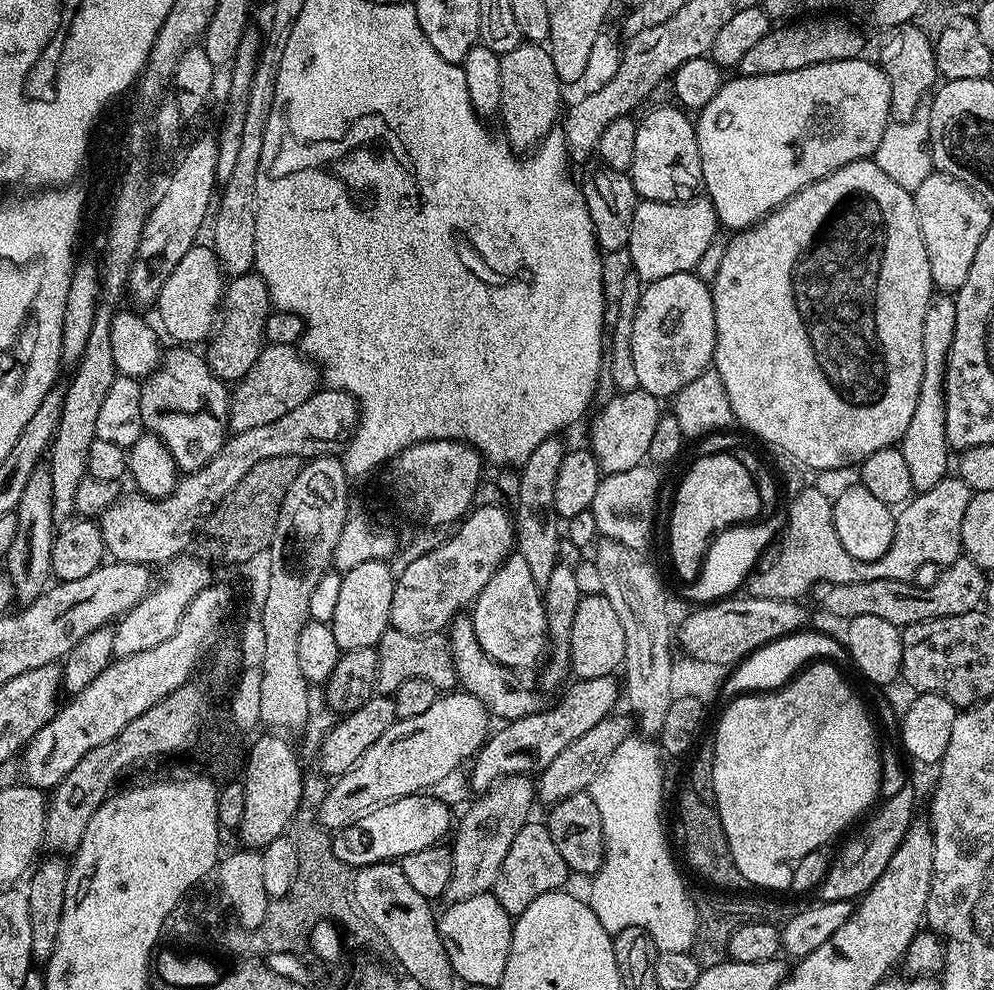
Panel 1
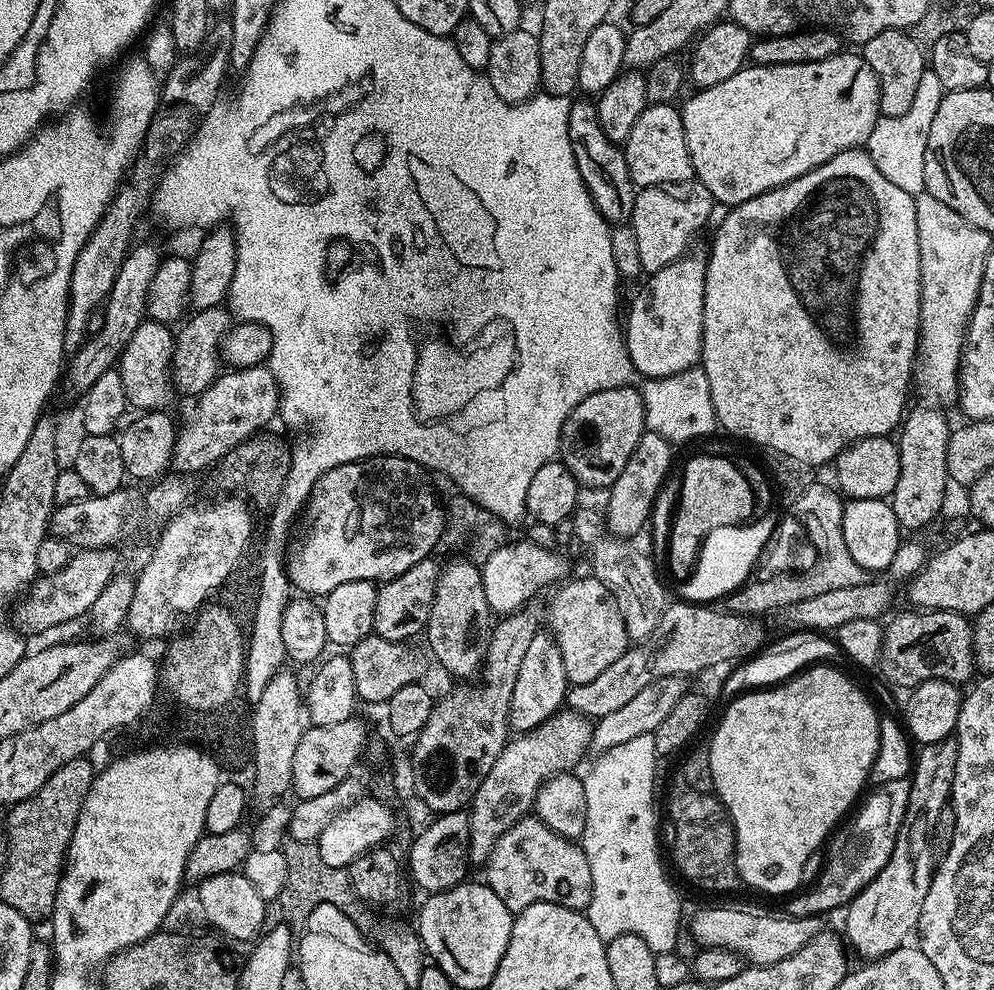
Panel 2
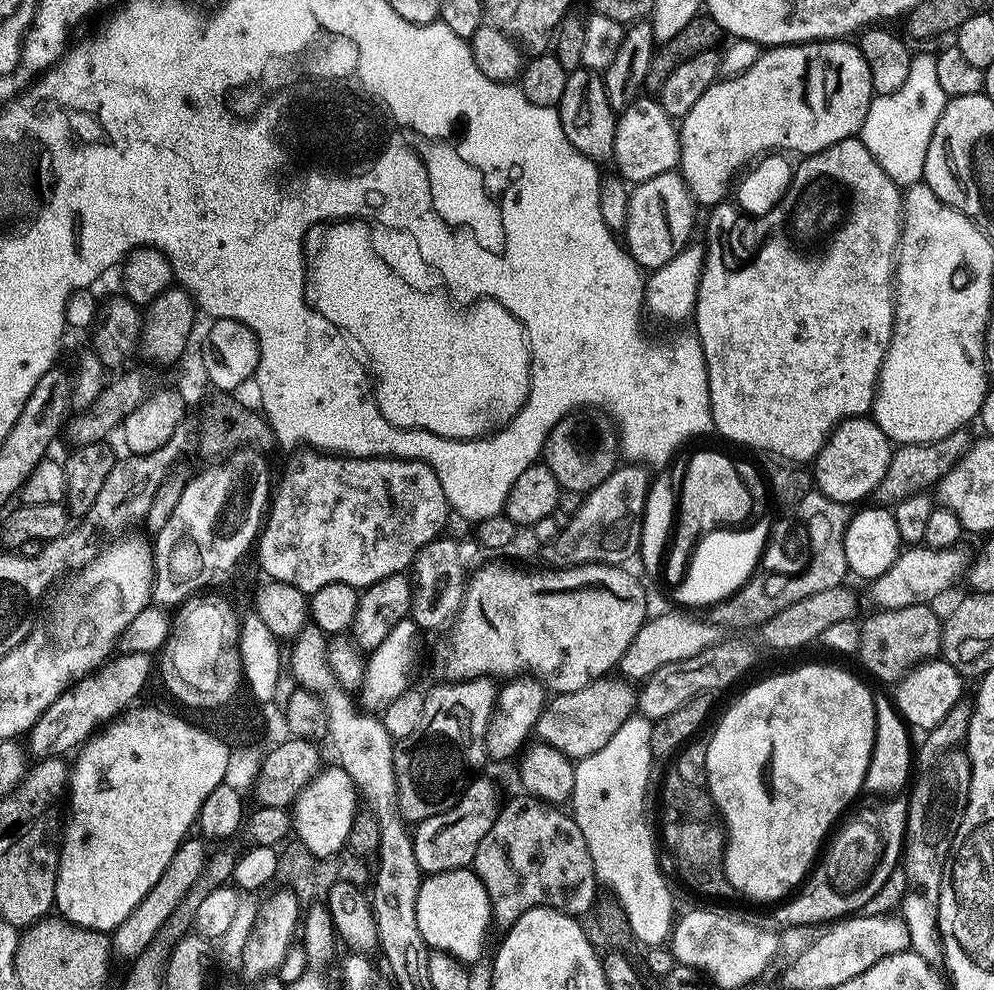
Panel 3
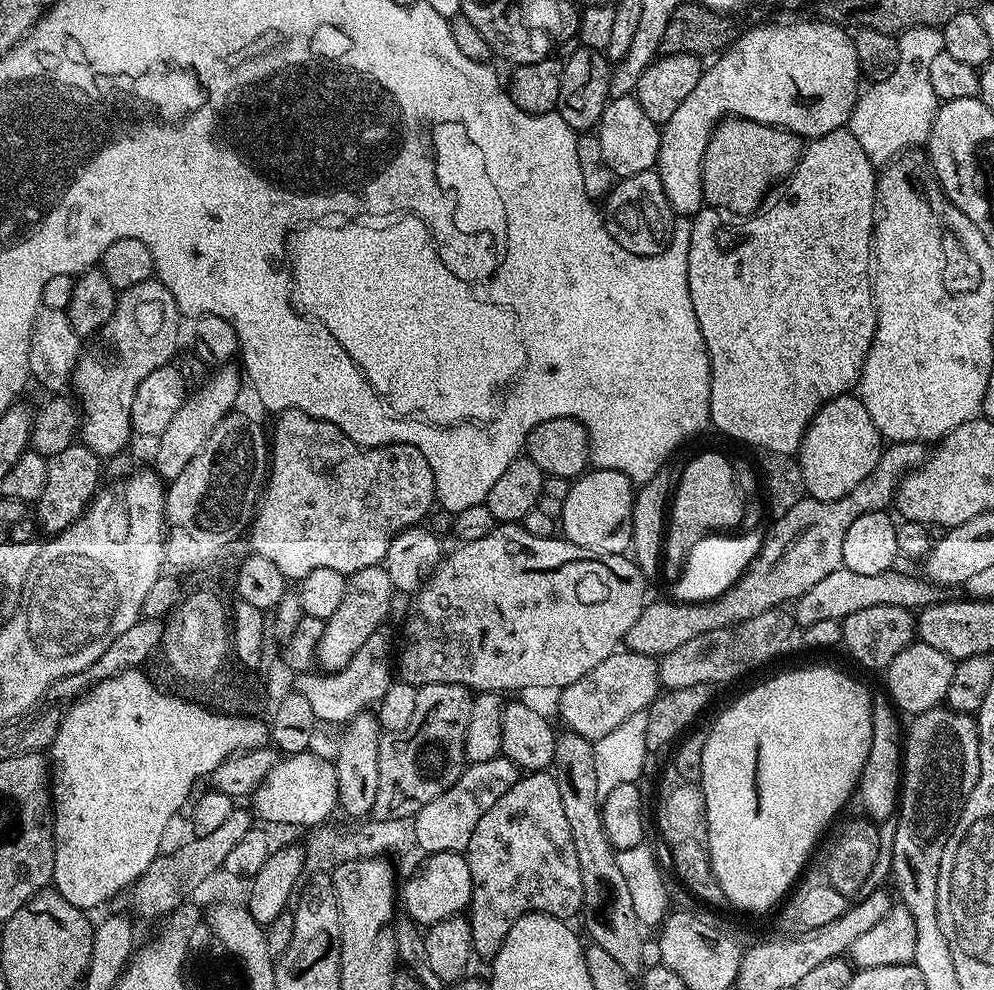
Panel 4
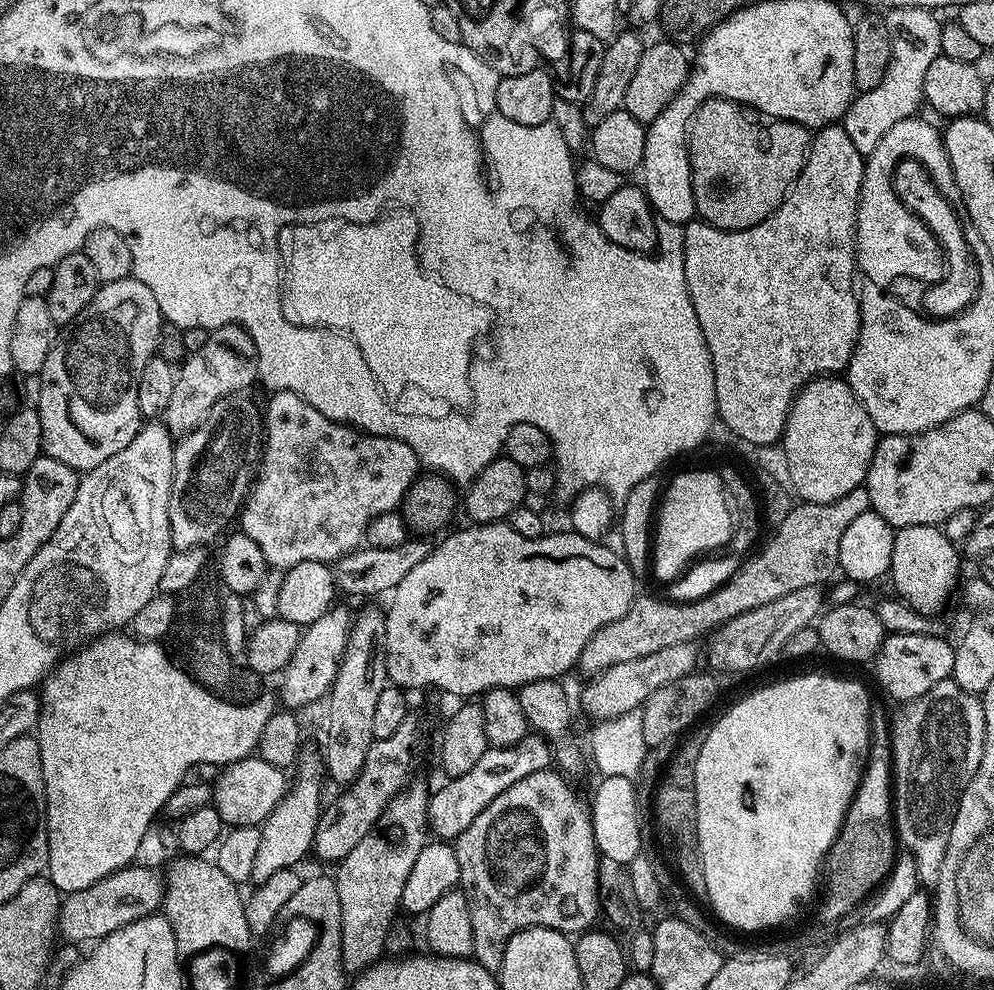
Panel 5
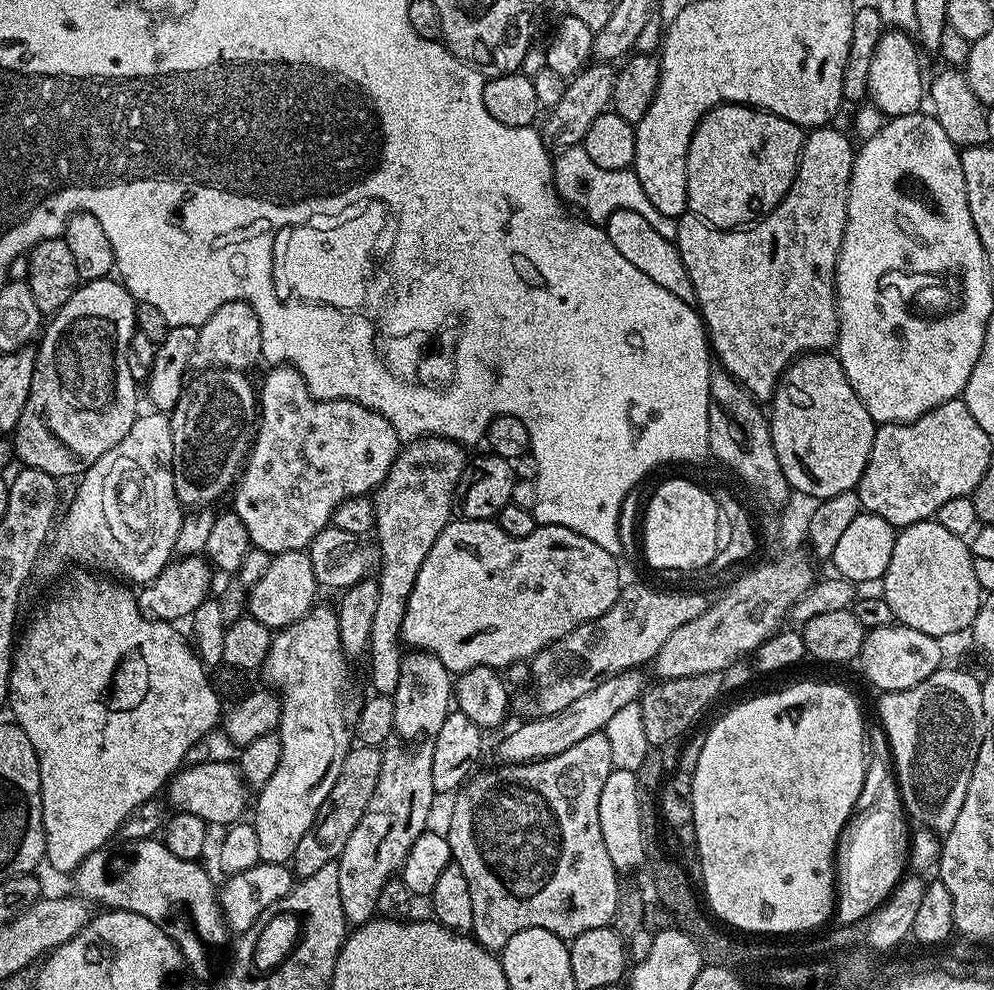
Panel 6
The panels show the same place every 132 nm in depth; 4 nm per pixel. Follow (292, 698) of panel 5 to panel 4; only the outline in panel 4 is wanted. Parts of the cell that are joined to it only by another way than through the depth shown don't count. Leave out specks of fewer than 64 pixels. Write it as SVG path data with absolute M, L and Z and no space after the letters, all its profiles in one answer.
M375 564L366 570L358 570L353 576L347 577L348 589L342 598L342 606L330 617L317 646L315 663L325 673L340 673L358 653L366 638L381 631L384 619L392 608L394 589L390 582L390 574L381 565Z

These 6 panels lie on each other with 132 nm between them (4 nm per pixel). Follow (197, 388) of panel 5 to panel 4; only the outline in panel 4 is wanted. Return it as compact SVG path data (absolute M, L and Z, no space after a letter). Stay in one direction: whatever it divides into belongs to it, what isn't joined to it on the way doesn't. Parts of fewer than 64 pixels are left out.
M224 366L217 369L209 377L204 387L201 387L196 393L196 398L189 397L178 414L174 416L173 421L167 426L167 429L160 437L157 437L156 444L158 448L154 456L156 465L154 470L163 481L171 482L181 476L182 470L189 465L189 462L204 448L210 434L219 426L229 412L239 394L240 394L240 376L241 373L232 369L232 366Z

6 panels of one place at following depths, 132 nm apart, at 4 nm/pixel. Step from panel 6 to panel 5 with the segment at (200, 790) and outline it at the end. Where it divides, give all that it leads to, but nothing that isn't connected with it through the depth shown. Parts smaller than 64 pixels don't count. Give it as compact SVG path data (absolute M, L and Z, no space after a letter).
M259 758L235 760L221 772L224 773L214 780L211 803L225 825L234 828L263 825L266 817L290 791L290 780L284 777L287 776L285 769L270 766Z

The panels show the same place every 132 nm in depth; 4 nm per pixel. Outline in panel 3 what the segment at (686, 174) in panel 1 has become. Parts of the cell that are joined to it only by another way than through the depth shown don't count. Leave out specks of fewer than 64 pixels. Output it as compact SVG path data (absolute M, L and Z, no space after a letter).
M637 98L616 117L616 133L614 134L614 154L612 160L629 185L635 186L650 178L658 178L658 174L673 171L680 163L680 134L673 117L666 114L659 99Z

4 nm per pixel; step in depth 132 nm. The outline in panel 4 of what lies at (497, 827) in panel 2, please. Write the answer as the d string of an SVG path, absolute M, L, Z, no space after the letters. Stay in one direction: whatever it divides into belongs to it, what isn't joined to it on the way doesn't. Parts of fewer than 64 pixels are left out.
M617 650L610 658L598 662L590 674L562 689L559 693L560 720L567 731L595 742L622 726L630 714L645 711L660 691L660 669L653 657Z

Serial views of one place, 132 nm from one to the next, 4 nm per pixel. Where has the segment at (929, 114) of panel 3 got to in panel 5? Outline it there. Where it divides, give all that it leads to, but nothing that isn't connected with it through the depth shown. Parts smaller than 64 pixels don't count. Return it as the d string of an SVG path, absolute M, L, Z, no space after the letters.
M890 8L883 13L884 25L890 34L892 61L878 86L874 90L859 93L844 111L842 127L850 142L854 142L858 154L867 158L882 142L882 134L897 122L911 120L924 104L922 82L926 82L926 70L930 62L940 54L941 21L935 20L933 13L926 8Z

